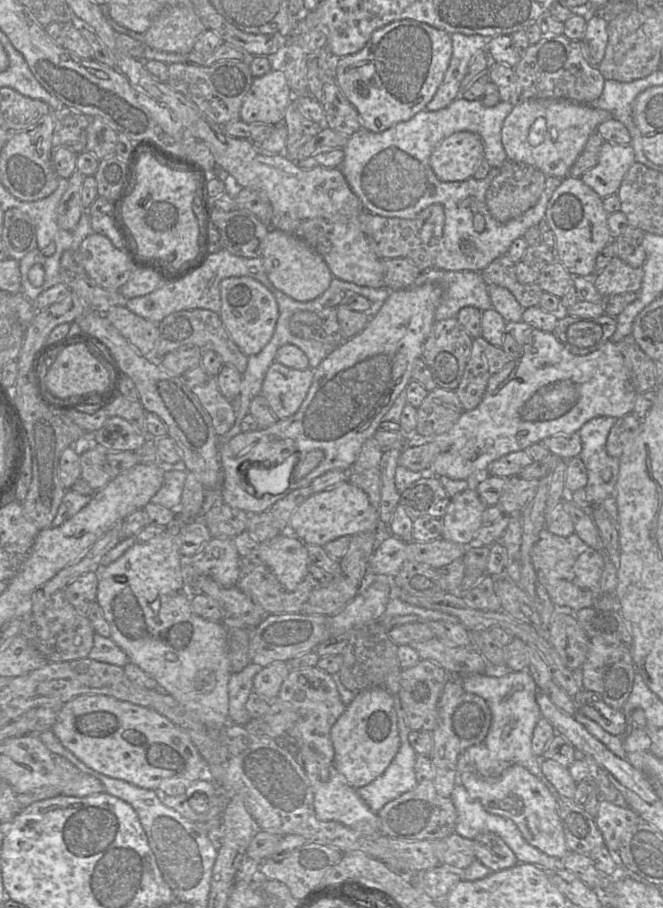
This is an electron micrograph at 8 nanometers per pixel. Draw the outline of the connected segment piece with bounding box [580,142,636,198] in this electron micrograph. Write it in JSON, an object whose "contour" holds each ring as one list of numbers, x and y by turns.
{"contour":[[604,142,598,164,584,173,580,179,601,198,614,195,635,162,635,152,631,145,620,146]]}

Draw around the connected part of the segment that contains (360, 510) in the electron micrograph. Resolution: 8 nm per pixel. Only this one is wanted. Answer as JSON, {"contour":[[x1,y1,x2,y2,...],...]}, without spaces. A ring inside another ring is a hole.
{"contour":[[341,482,305,500,291,515,288,532,305,544,323,547,338,538,374,532,377,528,378,518,368,495,349,482]]}

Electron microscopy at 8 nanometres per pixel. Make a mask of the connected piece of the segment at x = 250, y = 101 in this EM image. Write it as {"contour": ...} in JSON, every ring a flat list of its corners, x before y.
{"contour":[[282,70,254,78,240,109,240,120,251,124,282,123,293,91]]}

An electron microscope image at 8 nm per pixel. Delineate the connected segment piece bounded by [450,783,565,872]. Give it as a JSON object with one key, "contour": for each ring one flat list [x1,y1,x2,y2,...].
{"contour":[[457,783,454,787,450,795,450,799,454,803,458,814,454,833,468,839,474,839,482,833,493,832,500,836,514,852,518,863,533,864,541,867,546,872,565,869,563,859,549,856,536,847,530,845,524,839,521,831,512,820,488,812,480,802,471,798,467,790,461,784]]}

